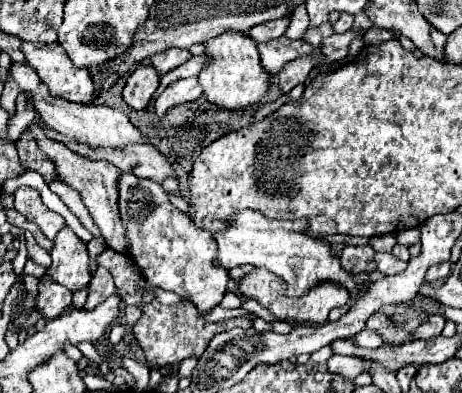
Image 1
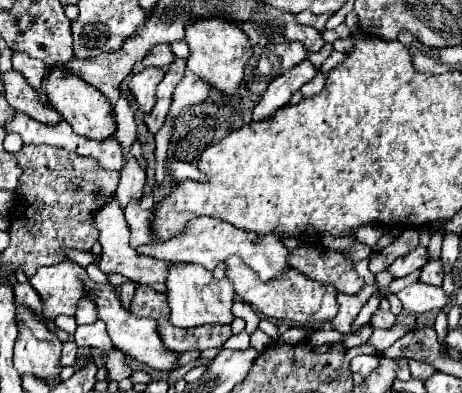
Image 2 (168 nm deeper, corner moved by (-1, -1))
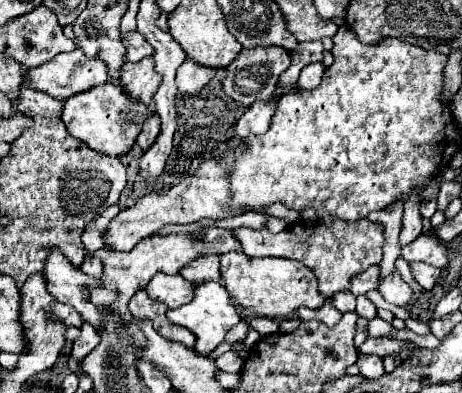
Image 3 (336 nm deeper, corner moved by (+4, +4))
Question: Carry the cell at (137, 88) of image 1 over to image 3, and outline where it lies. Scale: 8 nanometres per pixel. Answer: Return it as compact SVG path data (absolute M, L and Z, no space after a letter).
M148 56L140 62L126 62L120 72L120 82L130 98L148 106L160 82L160 74L154 70L154 58Z

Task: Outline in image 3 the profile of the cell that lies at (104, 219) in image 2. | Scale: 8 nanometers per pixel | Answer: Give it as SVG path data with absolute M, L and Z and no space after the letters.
M158 272L156 278L152 278L148 286L144 286L144 290L150 298L164 302L168 308L178 308L190 302L194 296L194 284L184 280L180 274L170 276L170 274Z

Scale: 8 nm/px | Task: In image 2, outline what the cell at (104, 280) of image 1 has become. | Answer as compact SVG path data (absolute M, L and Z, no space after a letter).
M83 297L83 299L77 303L77 313L75 313L77 325L97 321L97 315L95 315L95 303L89 303L89 301L91 301L91 299Z

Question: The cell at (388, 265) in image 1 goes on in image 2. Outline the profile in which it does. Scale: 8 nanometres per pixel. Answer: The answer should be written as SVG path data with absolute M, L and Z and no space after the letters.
M419 245L417 249L413 249L413 251L409 251L407 255L399 257L399 259L389 267L389 273L391 273L393 277L405 277L405 275L421 269L427 261L429 261L429 251L427 251L427 247Z

